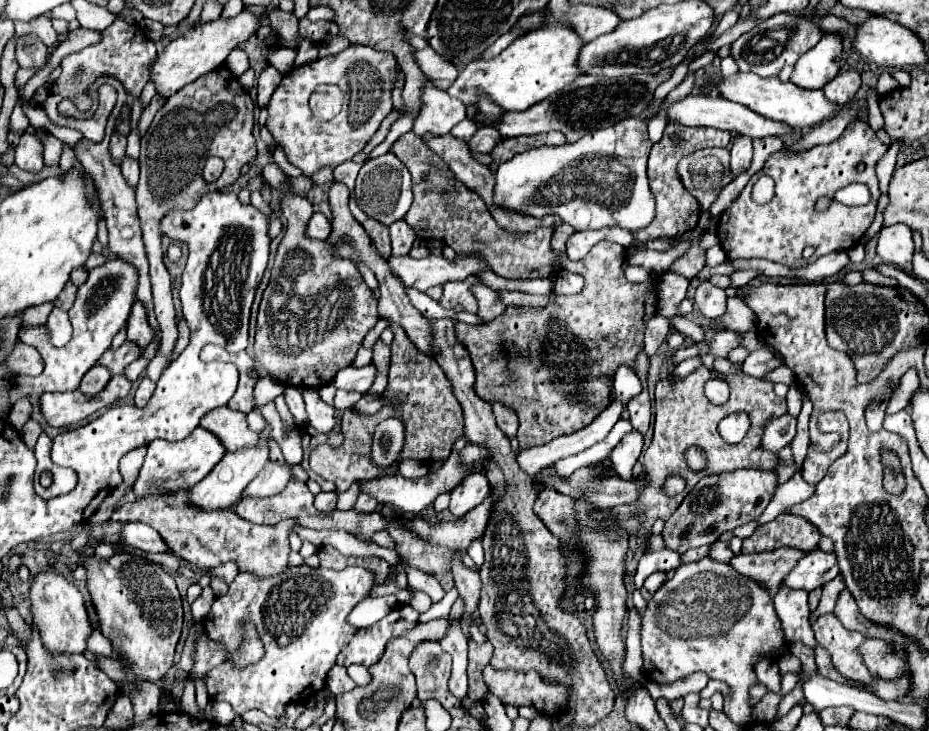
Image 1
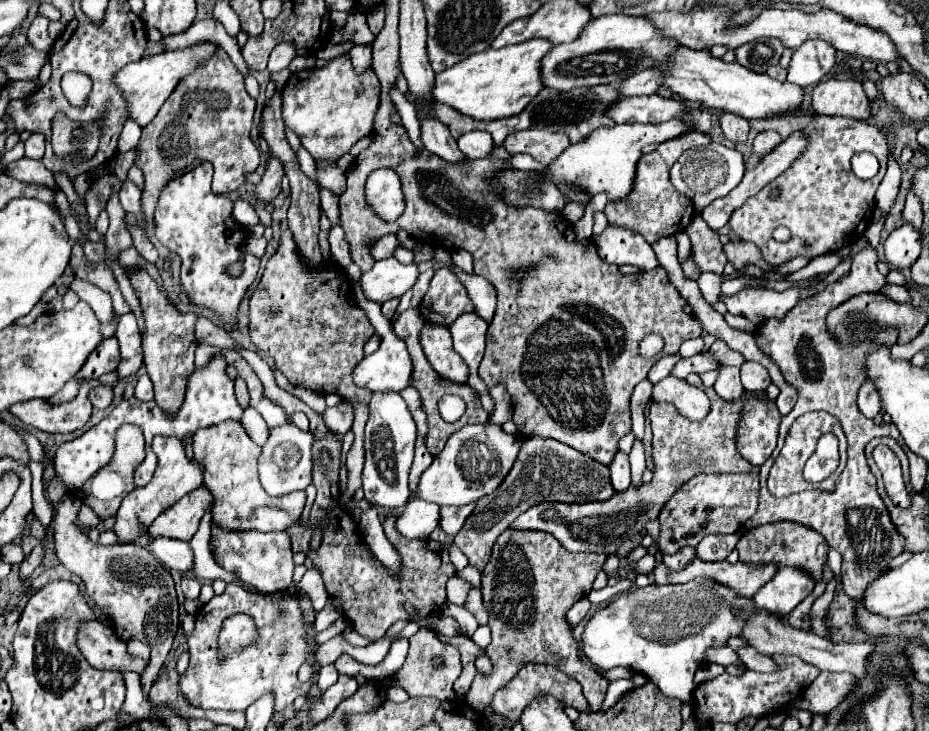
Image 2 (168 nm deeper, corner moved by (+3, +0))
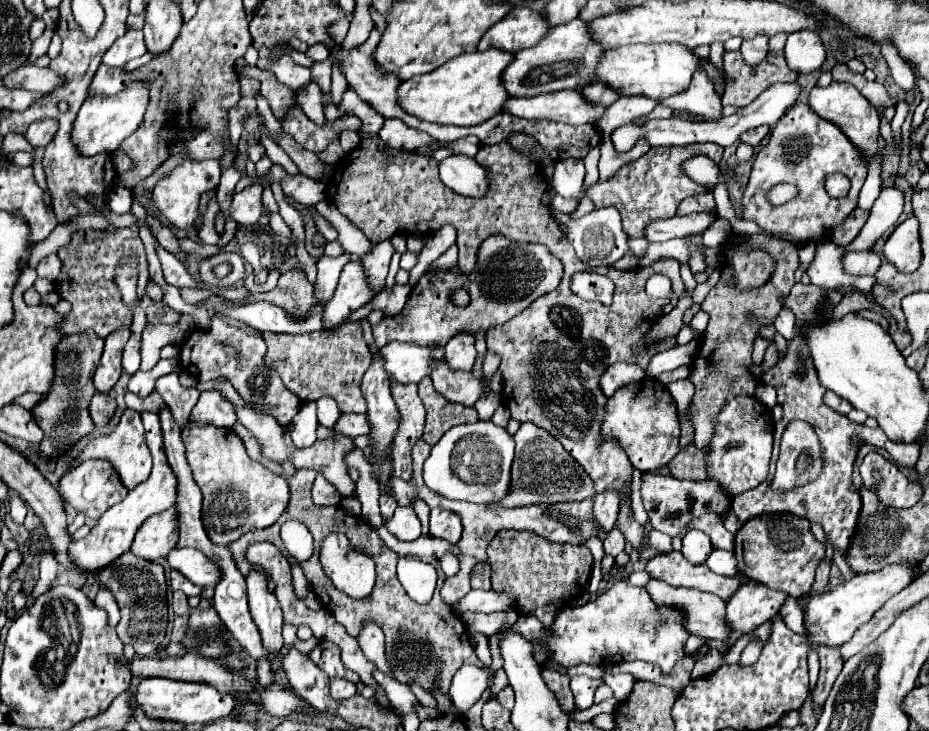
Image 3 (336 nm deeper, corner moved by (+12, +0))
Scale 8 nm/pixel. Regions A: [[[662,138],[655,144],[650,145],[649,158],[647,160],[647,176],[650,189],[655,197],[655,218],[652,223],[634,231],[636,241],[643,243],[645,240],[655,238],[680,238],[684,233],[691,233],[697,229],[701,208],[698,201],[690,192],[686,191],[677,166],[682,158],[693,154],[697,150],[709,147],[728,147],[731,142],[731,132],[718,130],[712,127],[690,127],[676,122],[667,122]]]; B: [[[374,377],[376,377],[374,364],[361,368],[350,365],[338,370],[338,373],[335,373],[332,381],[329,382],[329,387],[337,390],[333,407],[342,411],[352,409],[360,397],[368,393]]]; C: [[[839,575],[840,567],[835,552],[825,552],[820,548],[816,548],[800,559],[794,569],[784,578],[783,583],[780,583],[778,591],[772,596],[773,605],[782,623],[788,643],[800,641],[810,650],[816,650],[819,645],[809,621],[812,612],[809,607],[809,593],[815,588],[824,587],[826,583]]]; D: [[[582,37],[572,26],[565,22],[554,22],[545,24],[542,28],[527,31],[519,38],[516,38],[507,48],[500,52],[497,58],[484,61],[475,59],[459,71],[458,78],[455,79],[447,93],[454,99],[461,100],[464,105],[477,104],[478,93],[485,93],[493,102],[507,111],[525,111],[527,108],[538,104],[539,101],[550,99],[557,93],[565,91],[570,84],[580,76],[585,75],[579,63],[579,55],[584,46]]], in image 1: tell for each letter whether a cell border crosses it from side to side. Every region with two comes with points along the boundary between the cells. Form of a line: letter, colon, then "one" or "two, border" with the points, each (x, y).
A: one
B: two, border (337, 390), (358, 391), (362, 395)
C: two, border (783, 583), (789, 587), (809, 592)
D: one

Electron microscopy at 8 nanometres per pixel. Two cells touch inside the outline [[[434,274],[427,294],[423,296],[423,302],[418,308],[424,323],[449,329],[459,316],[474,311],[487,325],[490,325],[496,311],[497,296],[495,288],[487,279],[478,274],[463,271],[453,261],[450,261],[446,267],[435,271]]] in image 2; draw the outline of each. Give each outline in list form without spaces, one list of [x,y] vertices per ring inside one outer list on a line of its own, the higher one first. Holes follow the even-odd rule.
[[[450,261],[446,266],[462,286],[467,289],[467,295],[475,305],[475,313],[480,316],[487,325],[490,325],[492,317],[495,315],[497,296],[492,284],[482,276],[474,273],[467,273],[459,268],[457,264]]]
[[[443,267],[434,274],[418,311],[424,323],[449,329],[459,316],[475,311],[475,305],[450,269]]]

